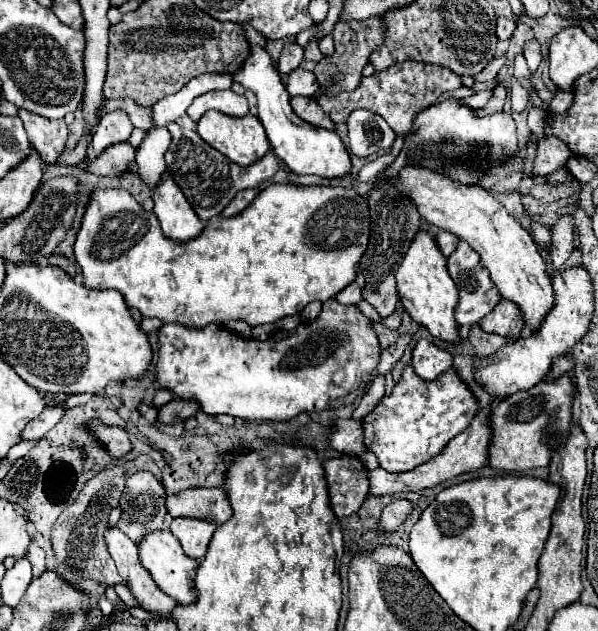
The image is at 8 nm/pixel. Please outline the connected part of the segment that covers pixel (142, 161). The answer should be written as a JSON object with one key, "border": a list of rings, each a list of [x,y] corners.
{"border":[[[153,128],[147,132],[145,140],[141,142],[141,146],[137,148],[137,172],[139,176],[149,184],[157,184],[161,174],[165,172],[165,150],[169,148],[171,136],[167,132],[167,128]]]}

